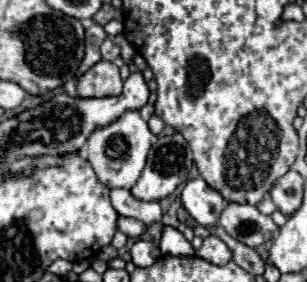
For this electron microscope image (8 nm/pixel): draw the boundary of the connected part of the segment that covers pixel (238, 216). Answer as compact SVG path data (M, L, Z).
M228 203L220 213L220 225L226 233L248 247L258 247L272 239L272 233L278 229L272 217L262 215L256 207L248 203Z

